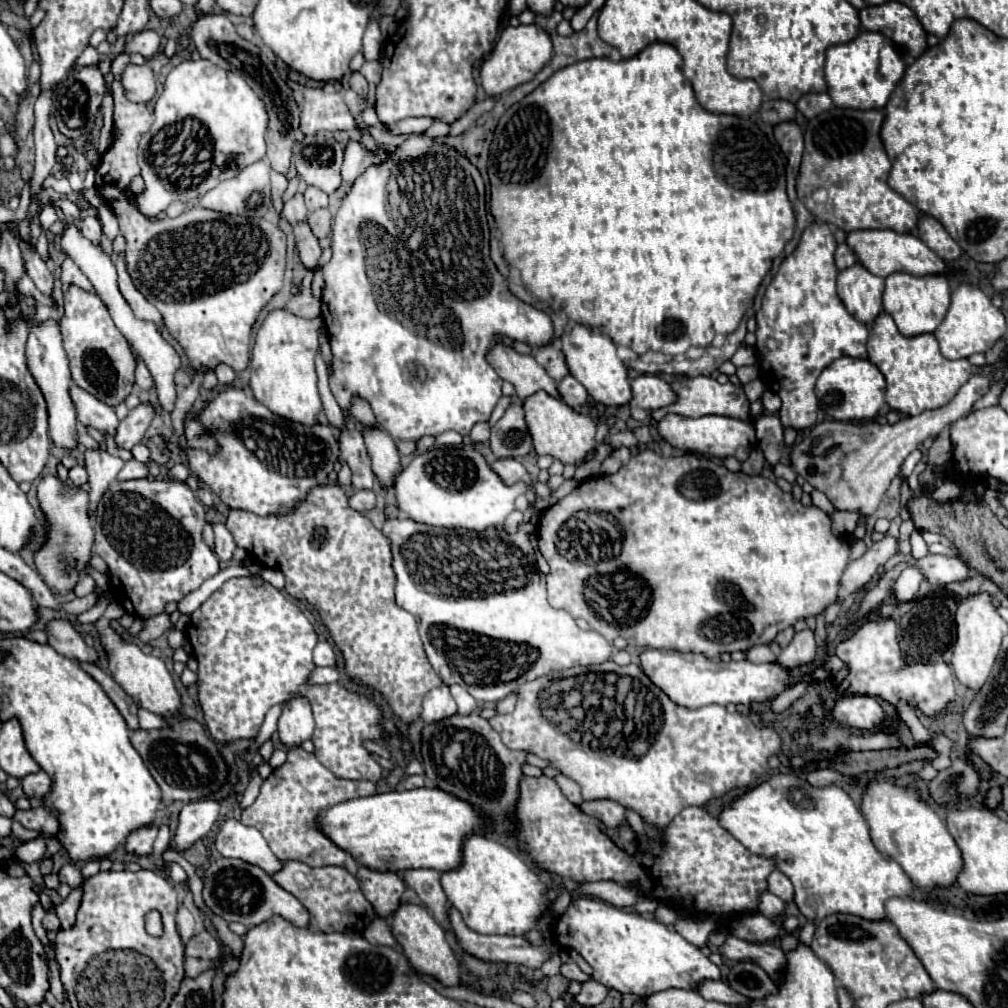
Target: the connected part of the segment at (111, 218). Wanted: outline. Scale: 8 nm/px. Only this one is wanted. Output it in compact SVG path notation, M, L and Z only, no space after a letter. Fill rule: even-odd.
M107 204L100 205L97 210L104 234L109 240L114 241L120 233L118 219Z

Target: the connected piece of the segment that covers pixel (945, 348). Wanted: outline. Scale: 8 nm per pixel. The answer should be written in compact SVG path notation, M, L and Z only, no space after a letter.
M960 284L954 292L952 292L952 304L950 310L944 318L944 322L936 328L934 336L940 342L940 352L950 358L968 358L976 352L986 352L994 346L996 340L1000 340L1006 332L1006 320L1004 314L994 308L992 300L978 288L972 284Z

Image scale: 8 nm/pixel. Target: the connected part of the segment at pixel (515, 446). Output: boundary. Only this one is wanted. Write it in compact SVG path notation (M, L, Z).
M514 404L492 426L490 448L498 458L520 458L532 448L532 438L524 420L522 404Z

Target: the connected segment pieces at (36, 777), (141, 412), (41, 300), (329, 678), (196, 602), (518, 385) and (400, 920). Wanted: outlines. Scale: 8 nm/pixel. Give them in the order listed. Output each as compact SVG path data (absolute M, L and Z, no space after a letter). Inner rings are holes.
M40 770L40 772L36 772L36 774L28 774L26 778L22 778L20 784L22 784L24 794L26 794L30 800L42 802L44 796L50 792L52 780L50 780L50 776L48 776L44 770Z
M142 402L134 410L130 410L130 414L120 422L118 434L114 436L118 446L130 450L134 444L138 444L144 432L148 430L148 426L152 424L154 414L156 414L156 408L150 402Z
M24 274L22 278L17 282L16 287L19 292L22 294L28 294L30 296L34 296L36 298L36 301L39 305L48 305L53 306L54 302L50 300L50 298L46 298L35 286L35 284L32 282L31 278Z
M316 668L314 674L310 676L310 682L314 682L314 684L340 682L340 672L338 672L338 668Z
M232 566L232 568L220 570L214 578L208 578L198 590L194 590L194 594L188 594L186 598L182 598L182 600L178 602L178 612L190 616L202 602L206 602L206 598L208 598L214 590L218 590L218 586L222 586L228 578L234 578L234 576L251 577L251 574L244 566Z
M498 344L494 346L494 350L490 350L488 360L494 366L496 374L516 388L516 396L520 400L526 400L540 390L562 400L558 384L546 374L546 370L534 360L534 356L524 356L504 344Z
M402 904L390 918L390 930L396 938L396 942L402 946L410 966L416 970L416 974L426 974L436 978L442 986L460 986L460 960L456 958L448 938L446 930L430 916L430 912L416 904Z

